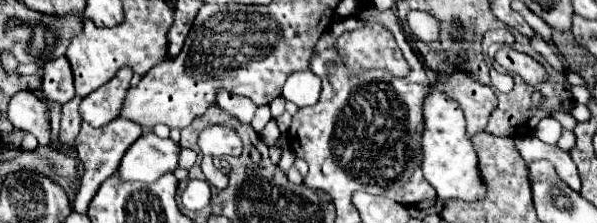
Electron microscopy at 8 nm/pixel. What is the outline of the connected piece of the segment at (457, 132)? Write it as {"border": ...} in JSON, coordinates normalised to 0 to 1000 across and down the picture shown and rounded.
{"border":[[[724,390],[710,453],[710,614],[707,614],[707,767],[714,812],[730,848],[737,892],[774,892],[781,910],[814,883],[814,821],[801,785],[801,695],[791,632],[781,614],[781,543],[767,462]]]}

